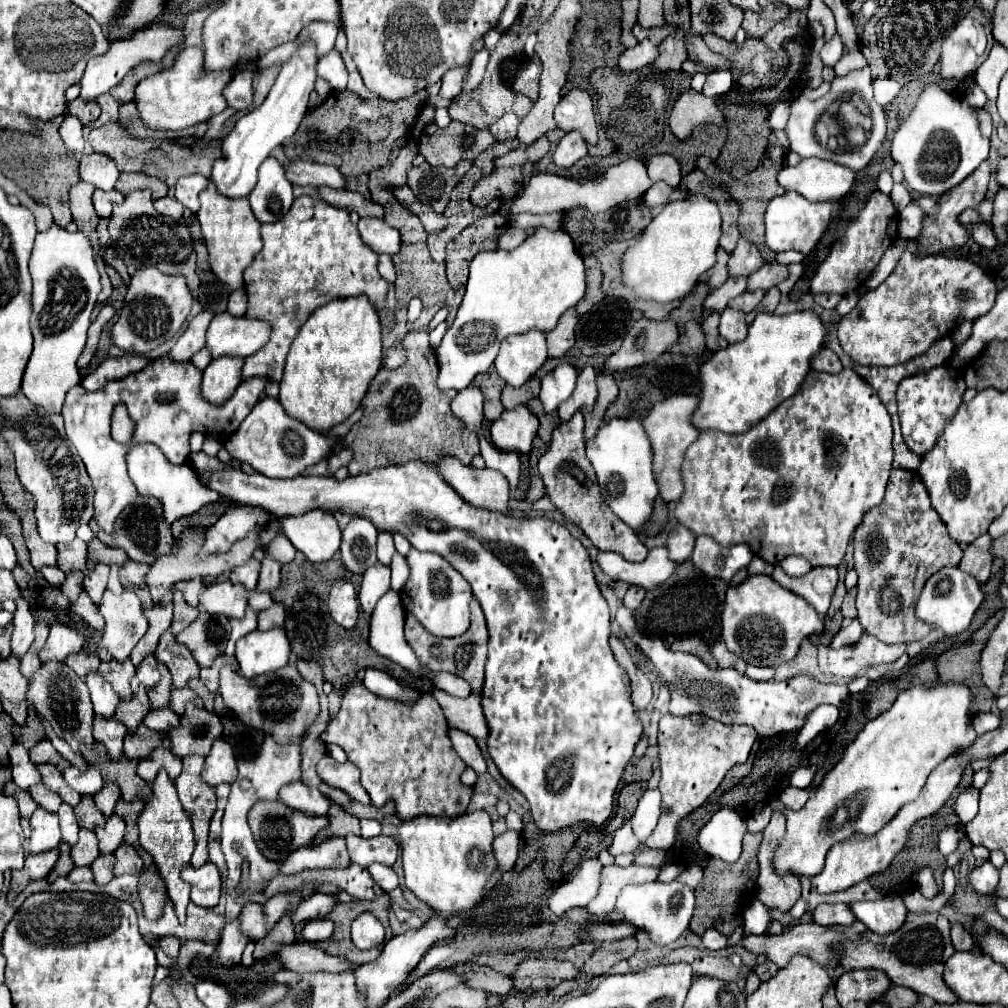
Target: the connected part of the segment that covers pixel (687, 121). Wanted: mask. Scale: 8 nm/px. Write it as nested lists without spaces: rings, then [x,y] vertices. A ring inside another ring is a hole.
[[[695,90],[683,92],[683,96],[679,96],[679,100],[673,104],[673,112],[669,120],[671,132],[681,142],[685,142],[693,136],[697,126],[705,126],[705,124],[715,124],[717,128],[721,128],[725,124],[723,112],[717,108],[713,98],[707,98]]]

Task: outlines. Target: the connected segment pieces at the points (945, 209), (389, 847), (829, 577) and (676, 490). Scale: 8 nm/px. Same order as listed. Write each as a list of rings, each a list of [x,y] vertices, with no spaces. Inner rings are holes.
[[[985,160],[985,162],[977,168],[977,172],[973,172],[967,180],[963,180],[963,184],[959,184],[959,186],[947,190],[947,192],[939,198],[939,202],[937,202],[937,206],[935,206],[933,210],[925,210],[923,230],[921,230],[921,234],[915,238],[915,242],[917,242],[915,254],[917,254],[919,258],[923,258],[923,256],[927,256],[927,254],[947,252],[947,250],[955,250],[955,248],[965,246],[969,234],[967,234],[965,226],[959,222],[959,214],[961,214],[963,210],[967,210],[967,208],[977,208],[977,204],[979,204],[979,202],[985,198],[985,194],[987,194],[989,178],[991,178],[991,162]]]
[[[347,836],[347,852],[353,864],[369,866],[371,862],[393,866],[397,860],[399,846],[391,836],[375,836],[375,838],[361,838],[361,836]]]
[[[775,566],[773,578],[783,588],[789,588],[791,592],[795,592],[803,600],[807,600],[821,616],[827,614],[831,596],[833,596],[835,584],[837,584],[837,568],[817,566],[817,568],[811,568],[811,572],[807,572],[805,576],[793,578],[793,576],[787,576],[779,566]]]
[[[675,394],[669,396],[661,402],[655,402],[655,406],[651,408],[651,412],[643,418],[643,428],[651,440],[651,448],[653,448],[653,472],[655,472],[655,480],[659,486],[659,496],[665,502],[675,502],[679,500],[681,492],[683,492],[683,480],[681,480],[681,462],[685,456],[685,450],[697,440],[699,430],[691,424],[689,416],[693,414],[695,406],[697,406],[699,398],[691,396],[691,394]]]

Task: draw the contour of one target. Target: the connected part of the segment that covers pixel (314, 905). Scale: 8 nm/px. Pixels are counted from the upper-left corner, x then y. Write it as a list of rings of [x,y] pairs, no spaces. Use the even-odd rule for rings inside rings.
[[[317,892],[315,896],[311,896],[311,898],[307,898],[305,902],[299,904],[297,912],[293,914],[293,922],[299,924],[299,922],[311,920],[311,918],[313,918],[313,920],[315,920],[315,918],[325,918],[325,916],[331,912],[331,908],[335,908],[335,904],[337,904],[335,896]]]

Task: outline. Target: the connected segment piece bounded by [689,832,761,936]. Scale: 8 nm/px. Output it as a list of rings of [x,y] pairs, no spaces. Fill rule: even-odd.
[[[747,832],[745,838],[743,838],[743,854],[741,858],[735,862],[735,864],[727,864],[719,858],[711,858],[703,870],[703,880],[701,884],[695,888],[695,896],[697,896],[697,906],[695,906],[695,912],[693,912],[693,918],[691,918],[691,924],[689,928],[695,932],[695,934],[703,934],[705,930],[713,928],[713,922],[715,918],[727,910],[735,916],[739,916],[747,904],[753,900],[755,896],[755,882],[757,882],[757,876],[759,876],[759,864],[757,864],[757,850],[759,850],[759,844],[761,844],[761,834],[751,834]]]

